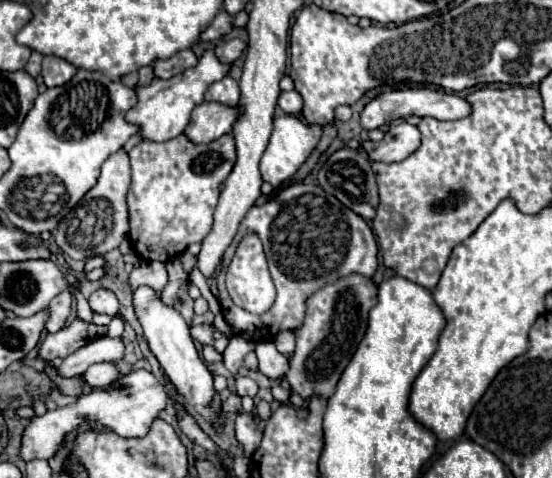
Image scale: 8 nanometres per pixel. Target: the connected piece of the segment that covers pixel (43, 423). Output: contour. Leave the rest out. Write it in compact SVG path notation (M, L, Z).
M132 371L122 381L112 385L110 389L94 389L86 395L80 395L78 401L46 411L40 417L32 417L22 433L22 445L20 445L20 457L24 461L32 459L50 459L56 455L56 451L64 445L68 433L78 431L82 423L96 421L112 431L116 431L120 437L126 439L140 439L150 431L152 421L156 419L158 411L166 407L166 393L162 385L156 381L156 377L150 371Z

